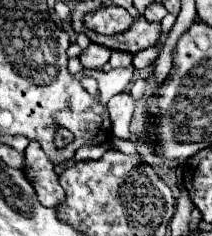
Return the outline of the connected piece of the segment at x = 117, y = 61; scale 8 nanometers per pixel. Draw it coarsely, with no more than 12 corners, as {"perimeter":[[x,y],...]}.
{"perimeter":[[112,51],[112,67],[132,65],[132,55],[126,51]]}

